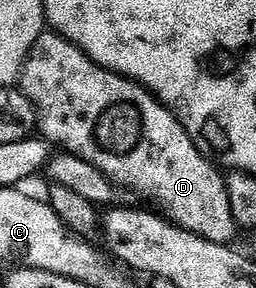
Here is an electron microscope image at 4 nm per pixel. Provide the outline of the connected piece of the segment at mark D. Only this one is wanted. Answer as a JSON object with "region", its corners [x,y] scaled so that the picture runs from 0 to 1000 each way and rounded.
{"region":[[[176,104],[145,146],[129,146],[105,219],[90,226],[82,316],[137,358],[137,382],[152,392],[145,444],[188,500],[219,517],[238,514],[230,521],[258,538],[348,563],[406,597],[438,639],[473,653],[520,653],[598,694],[621,694],[641,722],[633,733],[703,792],[836,847],[906,844],[926,781],[910,729],[895,729],[875,601],[840,597],[844,573],[793,542],[785,521],[770,521],[699,410],[637,372],[570,306],[535,299],[500,267],[363,219],[297,153],[270,149],[227,111]]]}

